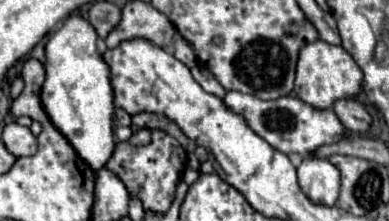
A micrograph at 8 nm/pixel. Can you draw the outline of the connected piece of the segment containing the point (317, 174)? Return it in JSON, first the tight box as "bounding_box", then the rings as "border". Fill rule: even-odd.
{"bounding_box":[298,155,340,205],"border":[[[316,155],[304,157],[298,167],[298,183],[314,203],[336,205],[340,193],[340,173],[328,159]]]}

